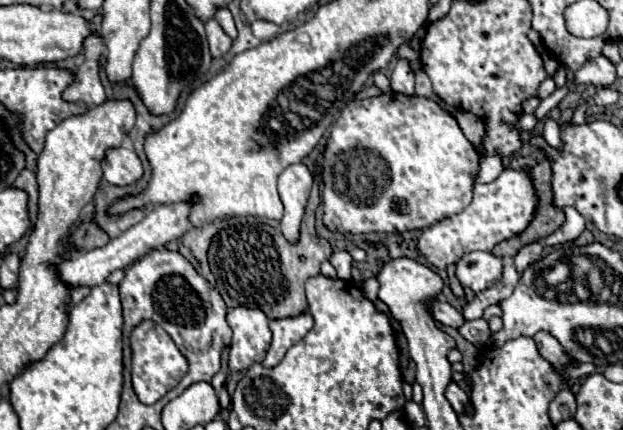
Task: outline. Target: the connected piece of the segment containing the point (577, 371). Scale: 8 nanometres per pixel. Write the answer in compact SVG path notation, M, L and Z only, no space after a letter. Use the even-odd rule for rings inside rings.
M537 332L533 336L539 354L559 372L559 376L563 376L563 382L567 382L569 378L579 378L585 374L593 374L595 366L593 364L581 364L581 366L573 366L569 356L565 354L565 350L561 348L561 344L549 334L549 332Z

